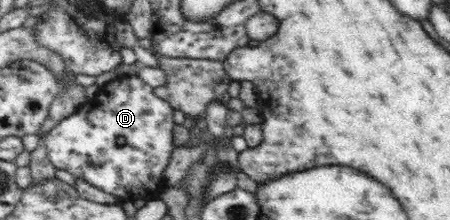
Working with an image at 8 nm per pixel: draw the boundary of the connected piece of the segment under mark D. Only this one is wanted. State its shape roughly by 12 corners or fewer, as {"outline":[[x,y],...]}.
{"outline":[[137,75],[43,138],[56,169],[158,200],[174,108]]}

